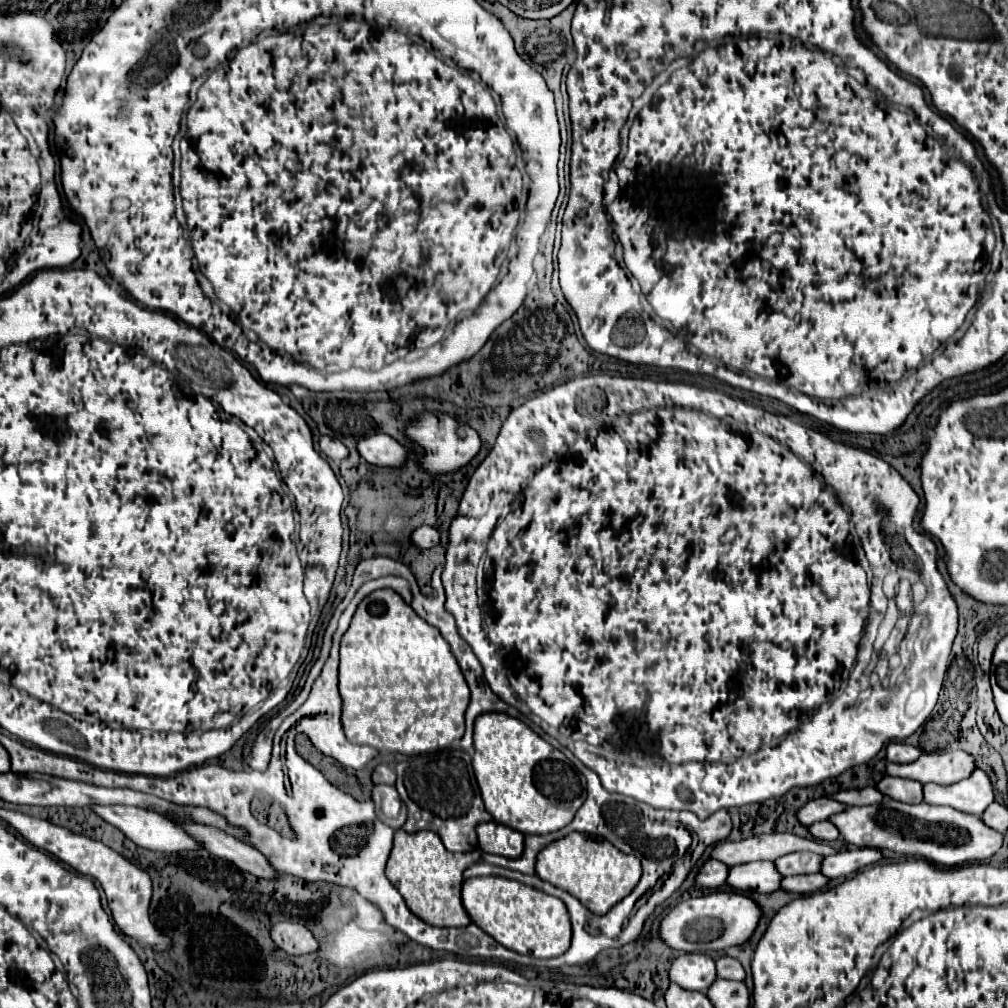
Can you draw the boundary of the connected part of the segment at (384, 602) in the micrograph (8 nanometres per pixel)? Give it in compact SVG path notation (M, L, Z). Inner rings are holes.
M378 589L360 601L360 605L352 617L350 627L342 637L342 645L340 645L340 697L342 697L342 727L344 727L346 737L352 743L370 745L378 751L389 751L402 755L420 755L446 749L446 747L450 747L452 741L456 741L464 735L464 711L466 711L466 705L470 699L470 689L466 685L466 679L462 677L462 671L460 671L456 657L450 651L450 645L442 639L438 629L428 625L424 619L420 619L414 613L414 609L410 605L406 605L404 599L394 589Z

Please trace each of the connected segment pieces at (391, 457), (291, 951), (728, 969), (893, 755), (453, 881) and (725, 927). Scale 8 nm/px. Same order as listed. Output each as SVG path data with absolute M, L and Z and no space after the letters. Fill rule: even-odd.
M378 433L368 439L360 439L356 445L362 459L366 459L370 465L380 467L398 467L404 463L408 449L400 443L396 443L390 435Z
M274 923L270 929L270 937L288 955L304 955L318 949L314 935L298 923Z
M720 957L716 961L716 973L720 979L732 979L732 981L744 981L746 977L742 965L732 957Z
M890 743L886 747L886 759L892 763L912 763L914 759L920 757L920 749L906 745L906 743Z
M398 829L394 833L394 847L386 865L386 877L400 891L408 909L424 923L434 927L466 927L470 925L470 917L460 901L462 873L468 865L480 860L481 854L479 849L450 853L434 831L406 833L404 829Z
M720 891L678 903L660 923L660 939L674 951L682 953L708 953L734 945L742 945L760 919L760 907L742 893Z

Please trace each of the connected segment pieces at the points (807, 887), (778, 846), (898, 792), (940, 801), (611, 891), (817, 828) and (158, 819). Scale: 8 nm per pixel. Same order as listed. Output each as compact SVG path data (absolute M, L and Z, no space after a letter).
M814 873L814 875L802 875L802 877L784 877L782 879L782 889L784 891L794 891L794 893L812 893L818 891L826 885L826 877L822 877L822 873Z
M774 833L774 835L758 835L742 841L722 841L712 849L710 857L722 861L724 865L734 867L750 861L774 861L782 855L796 851L810 851L822 857L836 853L830 845L818 843L814 839L802 839L792 833Z
M882 777L876 789L894 801L902 803L920 803L922 801L922 783L912 779L898 779L898 777Z
M974 769L970 777L952 785L926 783L924 801L930 805L948 805L970 815L982 815L984 809L994 801L994 789L988 775Z
M568 833L566 837L552 841L538 853L536 875L542 881L548 881L554 887L560 887L574 895L592 913L604 915L636 887L642 875L642 867L634 855L618 851L606 839L584 833Z
M820 821L820 823L814 823L808 827L808 831L812 833L814 839L820 839L820 841L834 841L840 837L838 829L834 825L830 825L830 821Z
M90 805L90 809L106 823L118 827L128 839L132 839L136 845L144 849L152 849L160 853L178 853L178 851L196 849L196 845L190 841L190 837L186 837L186 833L182 833L182 829L178 829L178 825L174 825L172 821L164 819L154 811L140 809L140 807L126 807L126 805Z

